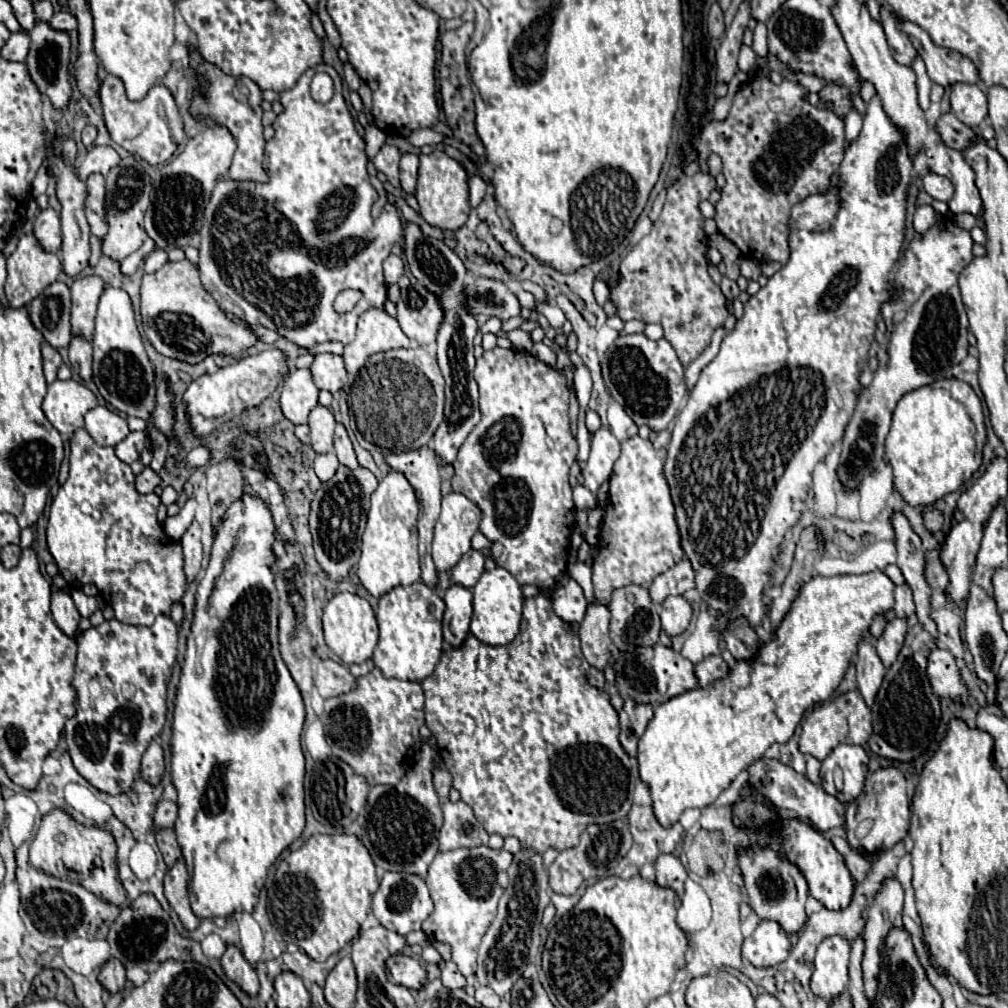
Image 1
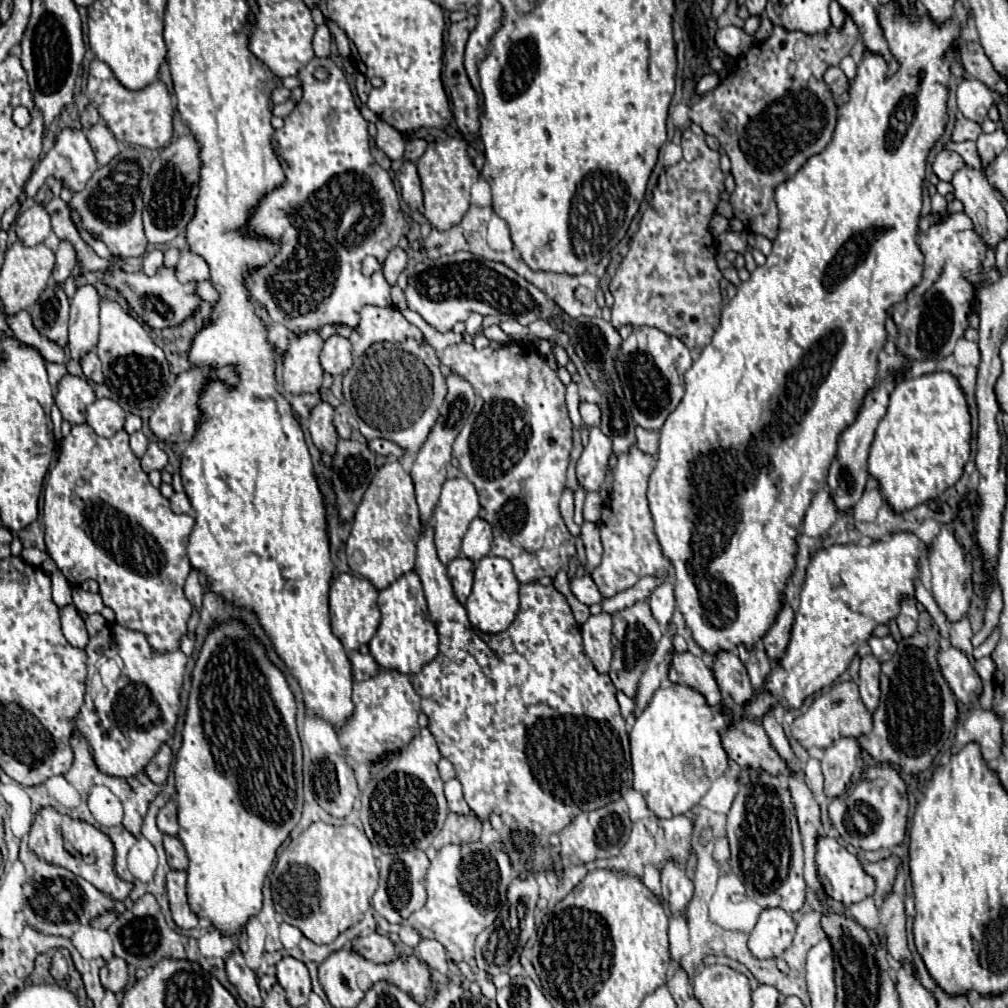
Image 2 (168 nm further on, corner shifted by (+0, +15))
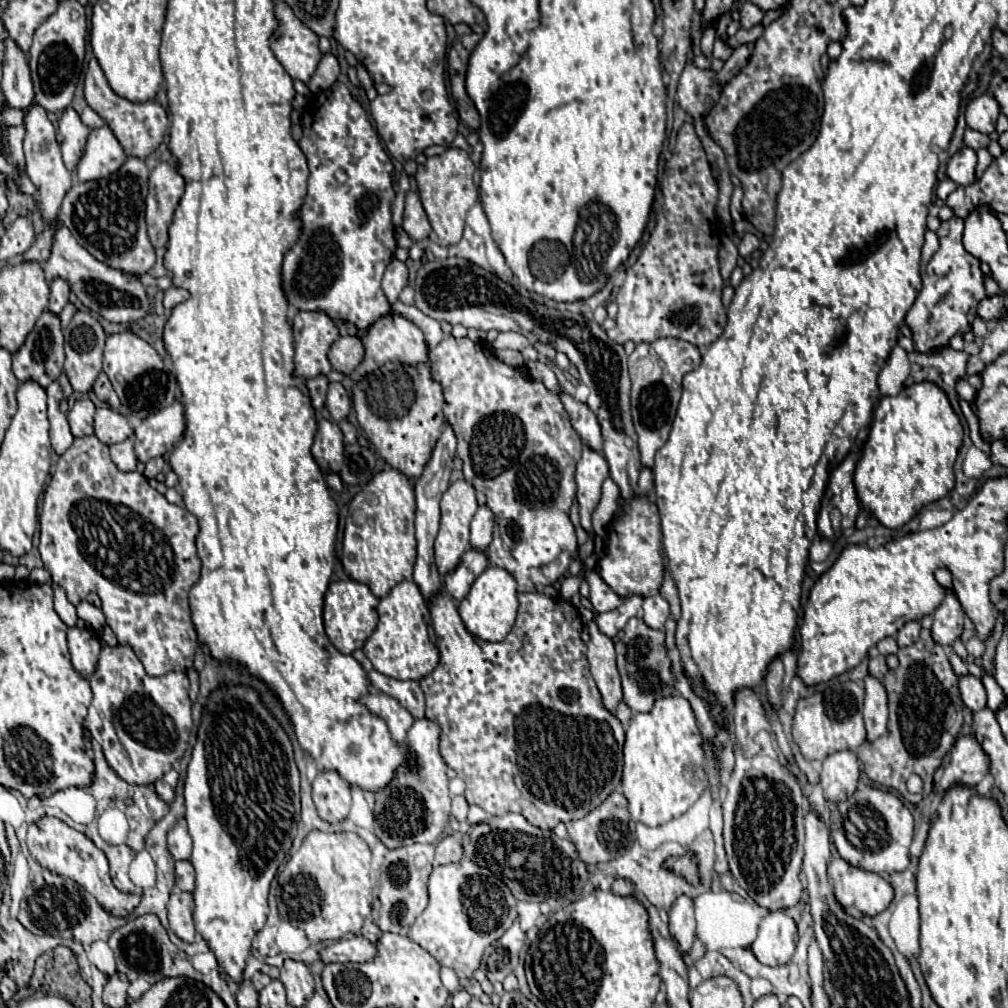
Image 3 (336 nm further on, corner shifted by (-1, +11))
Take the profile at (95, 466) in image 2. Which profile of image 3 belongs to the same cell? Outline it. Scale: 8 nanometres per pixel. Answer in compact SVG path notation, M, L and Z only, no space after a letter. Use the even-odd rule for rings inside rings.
M84 436L84 438L76 438L74 444L70 446L70 450L66 450L60 456L60 460L56 464L56 472L50 478L50 484L44 492L42 514L40 514L40 546L38 548L40 548L40 558L44 562L44 568L50 572L54 584L58 584L66 590L66 598L76 606L82 600L86 600L86 596L90 592L96 592L102 600L102 612L106 616L106 624L114 630L118 642L130 646L136 652L136 656L144 664L144 670L148 676L164 676L168 672L186 672L192 666L196 646L198 646L194 626L190 624L190 606L188 606L188 592L200 580L200 566L202 566L196 556L196 548L194 548L196 536L198 536L198 520L186 508L170 504L158 490L154 490L148 484L148 480L140 472L120 472L116 468L116 464L110 460L108 446L102 444L96 436Z

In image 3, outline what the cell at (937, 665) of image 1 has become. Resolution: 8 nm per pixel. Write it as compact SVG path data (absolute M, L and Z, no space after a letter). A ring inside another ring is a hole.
M968 674L960 678L960 694L962 694L962 702L970 708L970 710L984 710L986 708L986 690L982 686L982 680Z

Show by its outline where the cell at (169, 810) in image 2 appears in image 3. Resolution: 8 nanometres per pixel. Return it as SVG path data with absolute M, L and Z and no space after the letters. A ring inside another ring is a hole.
M184 822L176 824L168 832L168 850L176 860L188 860L192 852L192 838L188 834L188 828Z

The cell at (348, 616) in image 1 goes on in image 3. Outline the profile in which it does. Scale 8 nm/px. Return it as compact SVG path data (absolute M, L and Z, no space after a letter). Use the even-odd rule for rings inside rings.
M334 580L328 586L328 592L324 596L324 628L330 638L330 642L340 650L342 654L352 654L354 650L362 648L366 638L374 632L378 624L378 606L380 598L372 594L372 590L356 580Z

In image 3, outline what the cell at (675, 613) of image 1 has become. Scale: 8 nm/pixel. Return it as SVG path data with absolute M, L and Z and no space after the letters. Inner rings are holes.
M650 596L644 600L642 606L644 612L644 622L654 628L654 630L664 630L664 622L670 616L670 608L666 604L666 600L662 600L662 596Z

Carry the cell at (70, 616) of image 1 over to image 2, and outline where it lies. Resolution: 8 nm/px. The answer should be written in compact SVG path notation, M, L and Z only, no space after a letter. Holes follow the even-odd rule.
M67 604L65 608L59 610L59 616L61 616L61 628L63 628L63 634L65 638L77 646L77 648L85 648L87 640L89 640L89 634L85 630L85 622L83 618L79 616L75 604Z

